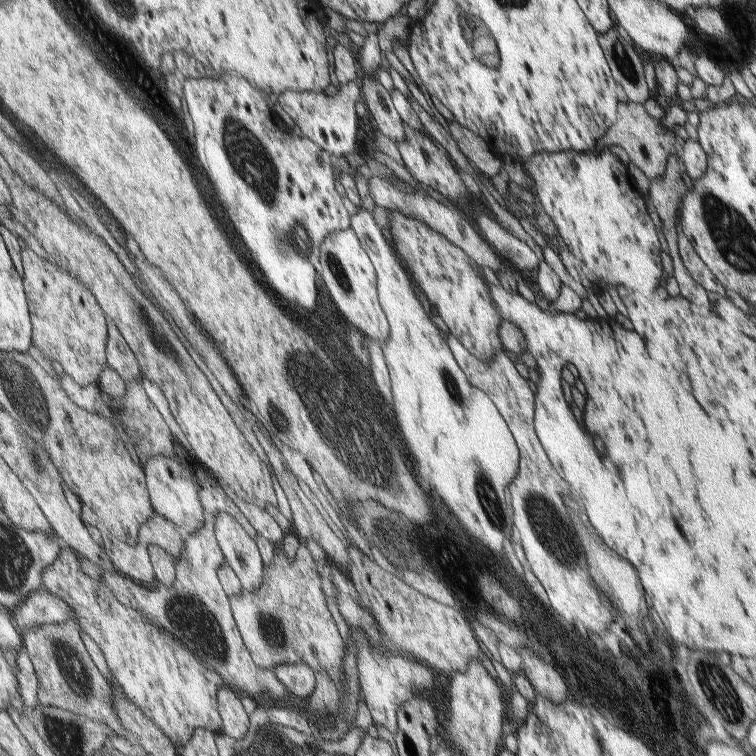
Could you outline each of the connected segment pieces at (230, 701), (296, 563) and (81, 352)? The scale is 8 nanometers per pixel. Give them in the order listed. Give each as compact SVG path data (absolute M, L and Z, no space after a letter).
M222 686L219 688L218 700L222 732L235 742L244 742L249 730L250 718L240 702L240 695L232 688Z
M306 544L298 546L296 556L293 558L284 555L280 545L276 546L272 564L265 567L261 589L250 591L243 588L240 594L229 597L229 601L244 644L258 668L274 672L276 666L282 666L282 664L290 666L290 664L304 662L306 666L312 668L315 674L318 672L328 674L340 694L346 692L344 642L342 642L342 636L338 632L334 618L328 612L324 592L322 592L322 582L318 576L318 568L316 568L316 562L312 560Z
M30 247L22 251L22 256L35 345L46 358L60 362L80 386L100 385L100 374L108 367L108 318L98 298L86 284L52 258L44 260Z

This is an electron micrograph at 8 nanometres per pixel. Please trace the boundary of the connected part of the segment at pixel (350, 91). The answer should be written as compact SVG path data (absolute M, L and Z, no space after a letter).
M354 82L338 85L338 92L329 96L324 92L283 92L278 101L283 110L298 125L304 136L324 148L330 155L349 156L356 149L358 127L363 123L356 113L356 102L362 99L361 88Z

